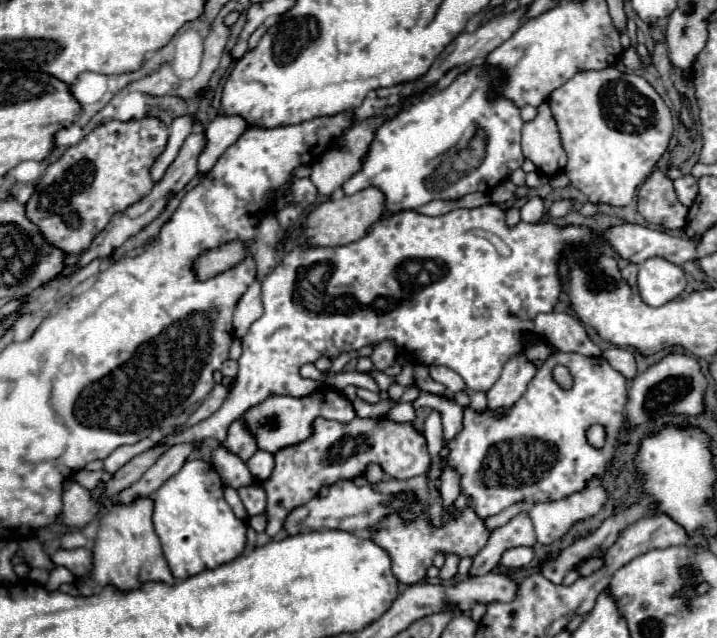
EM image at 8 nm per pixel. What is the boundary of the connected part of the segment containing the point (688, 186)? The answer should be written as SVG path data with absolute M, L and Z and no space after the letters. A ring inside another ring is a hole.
M680 178L680 180L674 180L674 190L676 190L678 200L684 206L692 206L692 202L694 202L694 198L698 194L698 180L696 178Z

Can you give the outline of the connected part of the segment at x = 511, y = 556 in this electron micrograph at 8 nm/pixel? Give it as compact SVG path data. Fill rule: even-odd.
M510 548L502 554L500 566L508 568L508 570L516 570L516 568L526 568L532 560L534 560L532 548Z

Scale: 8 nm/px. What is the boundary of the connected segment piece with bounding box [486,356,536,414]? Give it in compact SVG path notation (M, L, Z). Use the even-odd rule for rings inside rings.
M522 356L510 358L496 384L486 392L488 410L494 414L508 412L508 408L512 408L522 398L534 374L536 374L536 366L528 358Z

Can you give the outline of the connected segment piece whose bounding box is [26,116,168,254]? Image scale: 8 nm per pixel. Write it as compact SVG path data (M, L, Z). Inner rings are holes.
M154 116L140 120L108 120L96 126L84 140L68 148L36 184L32 200L26 204L28 218L38 224L48 242L78 254L106 228L110 218L140 202L154 186L150 166L162 154L168 142L168 128Z

